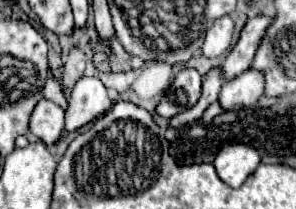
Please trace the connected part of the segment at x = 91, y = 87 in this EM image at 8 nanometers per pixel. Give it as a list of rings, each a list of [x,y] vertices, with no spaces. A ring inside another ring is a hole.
[[[81,78],[75,82],[69,98],[69,108],[65,110],[65,130],[75,132],[97,116],[111,108],[111,100],[101,80]]]

